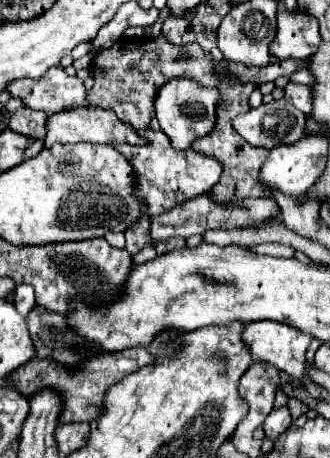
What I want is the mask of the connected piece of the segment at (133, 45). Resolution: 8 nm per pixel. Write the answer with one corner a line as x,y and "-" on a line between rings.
159,35
155,39
145,39
145,37
119,39
109,49
101,49
95,53
95,57
91,61
95,85
87,93
89,93
89,105
113,109
121,121
133,125
135,129
147,129
149,121
155,113
155,109
153,109
155,93
161,85
165,85
173,77
185,75
189,79
199,81
205,87
215,87
217,79
219,79
217,71
229,69
229,73
233,73
233,77
237,77
241,81
253,81
259,85
265,81
275,81
281,75
289,77
291,73
295,73
301,67
309,67
309,59
307,61
285,59
285,61
277,61
277,63
271,63
265,67
249,69
245,65
237,65
237,63
229,63
229,61
217,63
213,57
203,53
203,49
199,49
197,43
175,47
163,35

